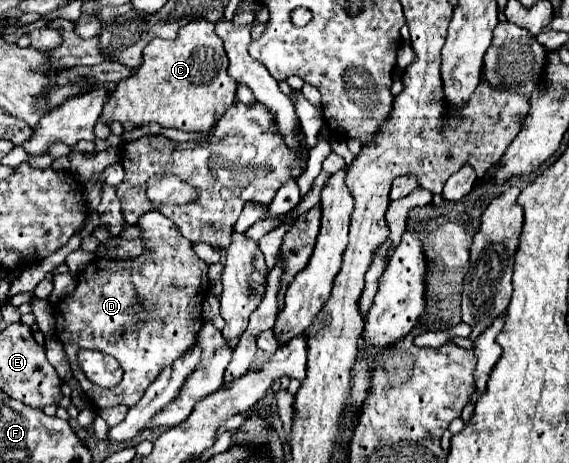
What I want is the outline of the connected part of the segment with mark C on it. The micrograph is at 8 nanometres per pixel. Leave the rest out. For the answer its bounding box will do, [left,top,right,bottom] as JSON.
[94,19,236,139]

